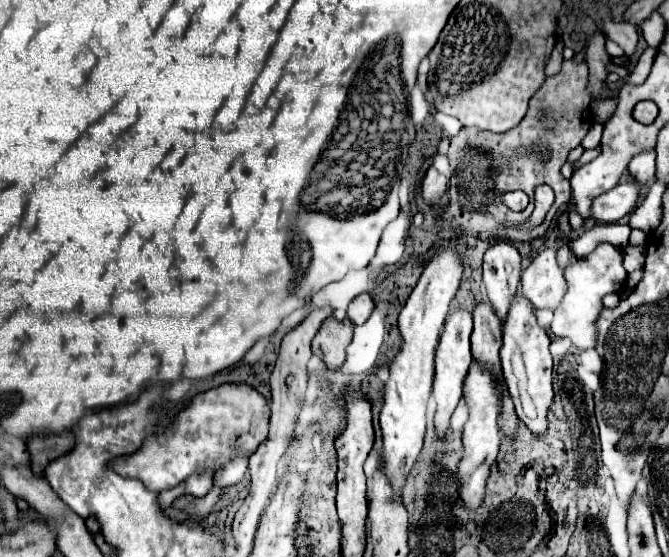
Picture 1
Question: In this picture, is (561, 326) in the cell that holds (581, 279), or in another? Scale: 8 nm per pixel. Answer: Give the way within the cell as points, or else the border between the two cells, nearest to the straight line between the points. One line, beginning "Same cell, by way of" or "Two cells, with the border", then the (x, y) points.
Same cell, by way of (581, 303)

